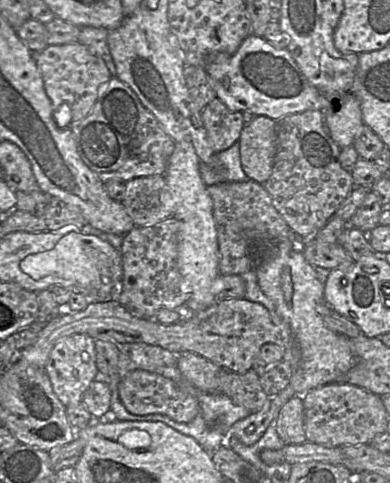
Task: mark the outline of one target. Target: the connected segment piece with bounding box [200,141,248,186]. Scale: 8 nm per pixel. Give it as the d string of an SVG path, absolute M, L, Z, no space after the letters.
M238 141L224 151L215 152L213 160L213 169L209 164L200 165L202 178L207 186L225 181L242 182L248 179L241 165Z

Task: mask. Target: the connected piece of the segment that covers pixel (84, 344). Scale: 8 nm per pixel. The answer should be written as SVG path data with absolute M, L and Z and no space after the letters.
M73 334L61 338L52 347L44 370L61 403L65 407L78 405L90 383L98 376L95 340L87 334Z

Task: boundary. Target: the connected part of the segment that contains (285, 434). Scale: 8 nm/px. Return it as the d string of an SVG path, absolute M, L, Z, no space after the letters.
M302 396L290 398L279 410L274 420L276 431L285 445L306 441L304 430L304 404Z

